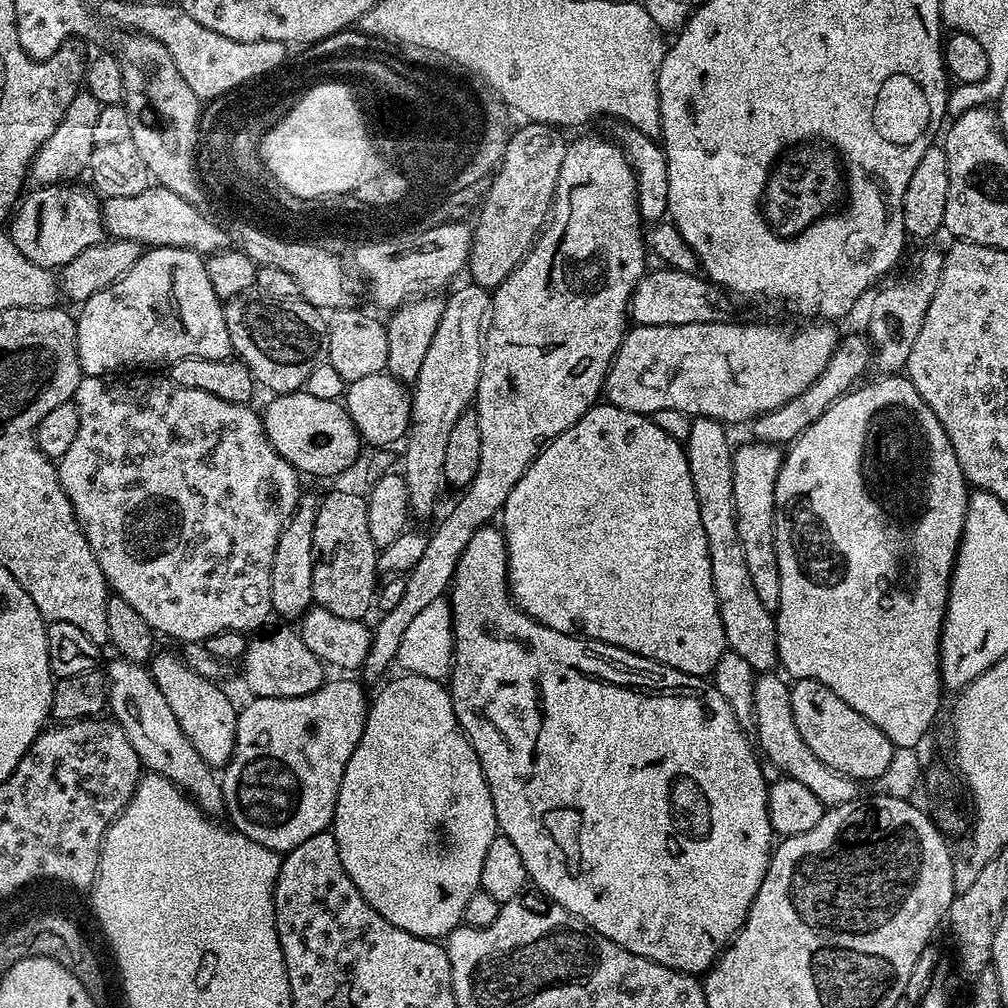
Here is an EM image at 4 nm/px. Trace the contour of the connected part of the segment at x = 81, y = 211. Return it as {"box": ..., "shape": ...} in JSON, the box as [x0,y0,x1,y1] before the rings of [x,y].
{"box":[6,182,106,270],"shape":[[[69,182],[36,186],[32,193],[29,191],[19,201],[6,231],[14,246],[18,246],[18,250],[22,250],[22,254],[26,254],[30,262],[49,270],[59,270],[78,258],[82,250],[104,243],[106,229],[101,197],[95,191],[87,192],[78,185],[79,183]]]}

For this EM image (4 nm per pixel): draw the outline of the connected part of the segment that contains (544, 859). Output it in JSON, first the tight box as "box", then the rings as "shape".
{"box":[450,526,774,974],"shape":[[[485,526],[479,528],[470,538],[470,542],[460,555],[460,561],[456,566],[456,572],[452,575],[450,585],[450,603],[452,605],[452,623],[450,631],[454,641],[454,651],[452,654],[452,670],[450,673],[450,691],[452,694],[452,705],[454,714],[460,723],[460,729],[468,736],[472,744],[474,754],[478,754],[478,762],[482,766],[482,774],[490,786],[490,798],[494,802],[494,814],[496,815],[497,829],[510,842],[514,842],[518,854],[522,854],[522,866],[526,866],[528,879],[534,885],[537,884],[539,891],[547,899],[553,900],[558,906],[562,906],[570,914],[574,914],[586,926],[590,926],[598,934],[610,938],[618,946],[622,946],[630,954],[638,954],[647,960],[658,962],[662,966],[674,969],[675,972],[686,972],[689,974],[704,974],[720,958],[720,953],[732,943],[740,927],[746,922],[750,906],[762,886],[762,878],[766,878],[768,864],[772,860],[772,849],[774,847],[774,833],[770,814],[768,813],[768,790],[770,784],[763,778],[761,761],[754,751],[753,741],[744,733],[745,729],[740,724],[738,718],[731,709],[730,703],[719,693],[718,689],[711,683],[706,682],[703,676],[691,676],[685,672],[674,670],[665,664],[659,664],[653,660],[648,660],[644,656],[635,656],[633,652],[627,652],[621,648],[615,648],[612,644],[602,644],[599,640],[589,640],[579,636],[567,636],[564,632],[554,630],[545,624],[539,624],[533,616],[527,616],[521,608],[517,608],[512,593],[508,590],[508,548],[504,545],[504,533],[499,527]]]}

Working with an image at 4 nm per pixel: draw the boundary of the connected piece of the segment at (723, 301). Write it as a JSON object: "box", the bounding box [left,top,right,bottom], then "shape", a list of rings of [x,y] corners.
{"box":[628,266,729,326],"shape":[[[660,266],[657,272],[645,271],[642,279],[636,283],[632,292],[632,301],[628,304],[630,320],[633,325],[642,326],[686,326],[687,324],[715,324],[725,319],[729,297],[711,280],[700,274],[680,272],[676,268]]]}

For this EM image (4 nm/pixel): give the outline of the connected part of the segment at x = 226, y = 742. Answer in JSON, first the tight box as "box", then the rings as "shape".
{"box":[150,651,237,769],"shape":[[[157,651],[150,661],[150,671],[170,710],[174,710],[174,718],[178,726],[182,726],[182,734],[190,738],[190,746],[198,750],[200,759],[205,760],[209,768],[223,769],[234,754],[237,705],[232,705],[231,698],[220,689],[217,681],[202,678],[202,674],[196,674],[186,666],[183,655]]]}

